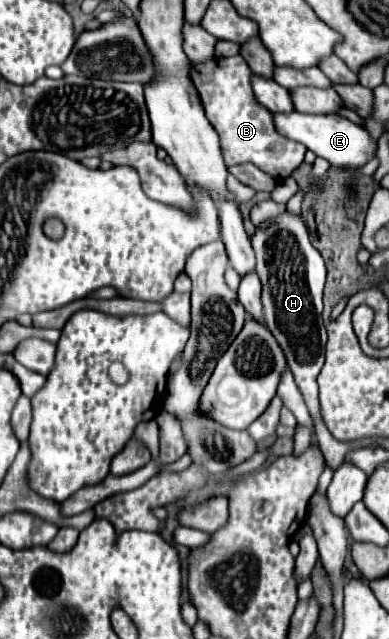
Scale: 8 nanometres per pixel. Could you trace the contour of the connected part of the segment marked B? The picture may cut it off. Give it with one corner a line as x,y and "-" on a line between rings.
240,54
232,58
208,60
208,64
192,64
190,76
204,104
206,118
220,136
220,148
226,166
252,162
262,172
274,176
276,180
282,180
302,164
306,154
304,144
276,132
272,112
260,106
252,96
252,70

